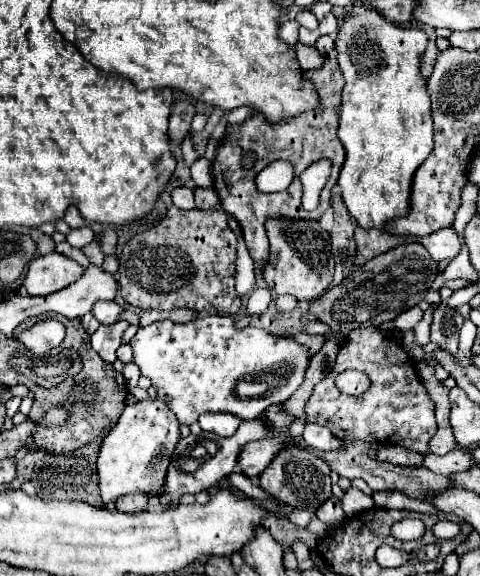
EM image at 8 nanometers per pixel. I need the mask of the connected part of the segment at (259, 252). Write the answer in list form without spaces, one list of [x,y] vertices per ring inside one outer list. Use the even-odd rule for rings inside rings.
[[[328,57],[320,69],[310,69],[304,71],[304,79],[312,81],[318,97],[320,97],[320,107],[316,111],[308,111],[304,115],[296,115],[292,119],[284,119],[280,123],[264,123],[264,115],[250,115],[240,127],[234,127],[232,131],[226,133],[226,139],[220,141],[216,157],[212,161],[212,179],[214,179],[214,191],[220,197],[220,203],[224,209],[228,209],[228,213],[240,223],[242,227],[242,235],[248,247],[248,253],[254,261],[264,261],[268,259],[268,237],[266,237],[266,227],[262,225],[266,219],[270,217],[286,217],[286,219],[320,219],[322,213],[330,207],[330,195],[332,195],[332,187],[338,181],[338,173],[340,167],[344,165],[344,145],[340,143],[338,135],[336,135],[336,127],[338,127],[338,111],[340,111],[340,95],[342,95],[342,87],[344,87],[344,77],[338,65],[336,57]],[[252,151],[256,155],[256,165],[252,167],[254,171],[264,169],[268,163],[272,163],[274,159],[286,159],[288,163],[292,163],[294,167],[294,179],[290,183],[288,189],[280,191],[280,193],[260,193],[256,189],[250,189],[250,171],[242,169],[240,161],[244,157],[244,153]],[[320,159],[328,159],[332,161],[332,175],[326,183],[326,187],[322,189],[320,195],[320,205],[314,211],[304,211],[300,205],[302,199],[302,183],[300,183],[300,173],[320,161]]]

